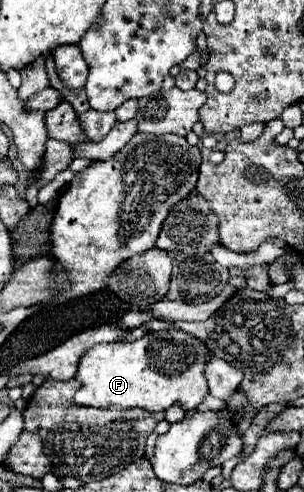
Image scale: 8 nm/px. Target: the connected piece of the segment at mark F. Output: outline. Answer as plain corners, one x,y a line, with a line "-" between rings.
182,330
148,332
132,344
98,344
80,358
76,380
80,388
74,396
78,406
94,408
144,408
150,412
168,410
172,404
182,404
184,410
194,410
208,394
204,378
206,344

